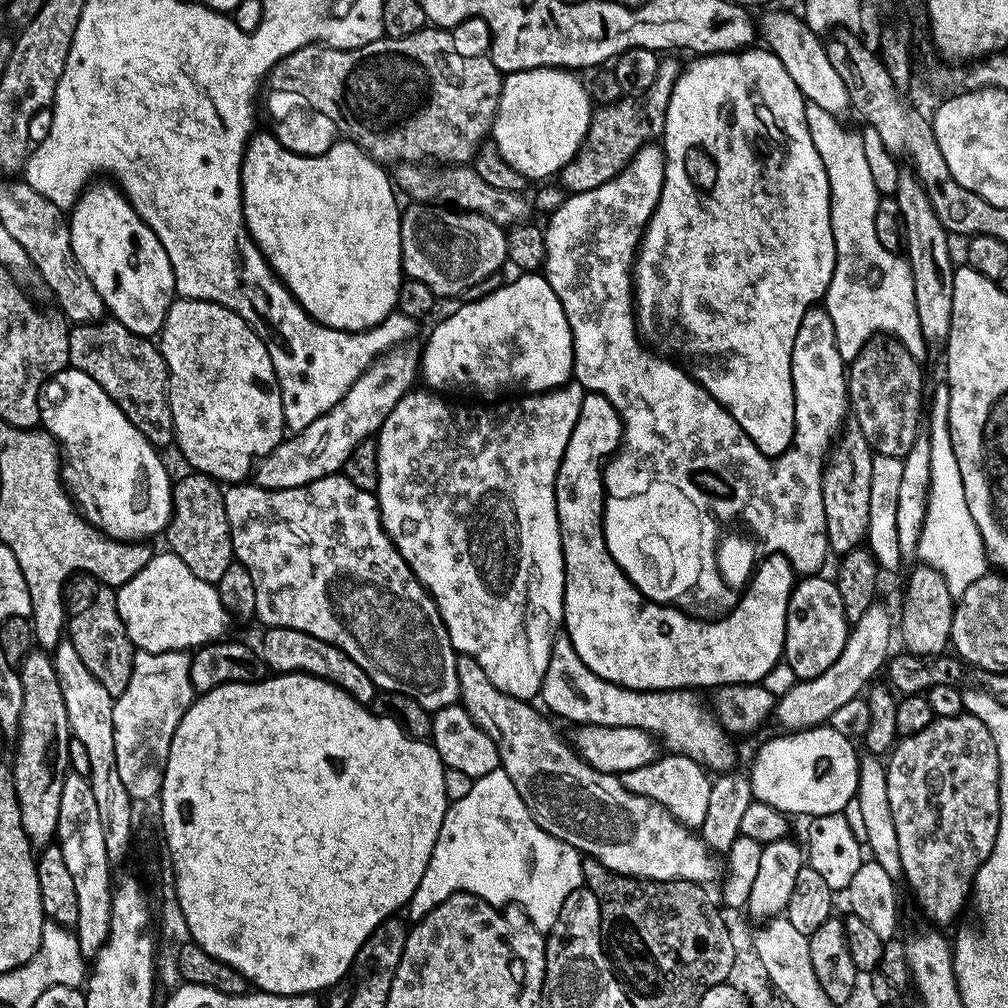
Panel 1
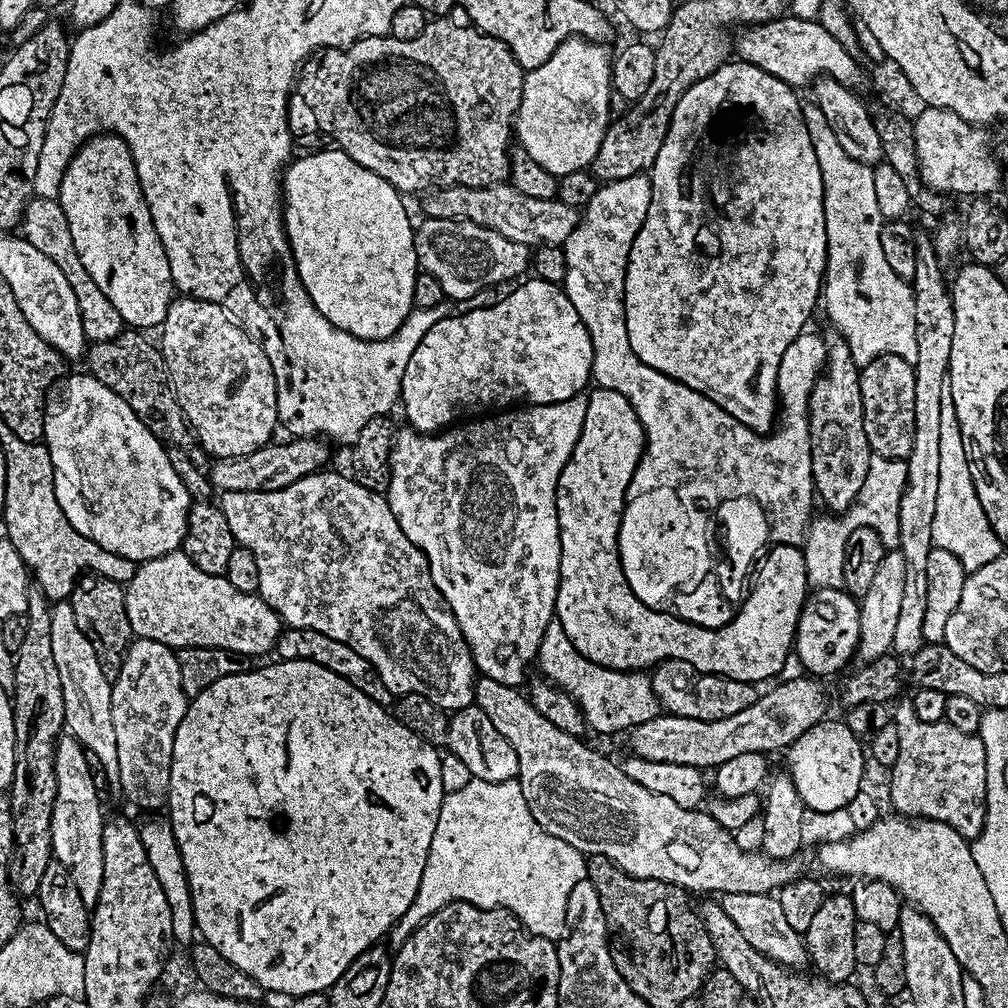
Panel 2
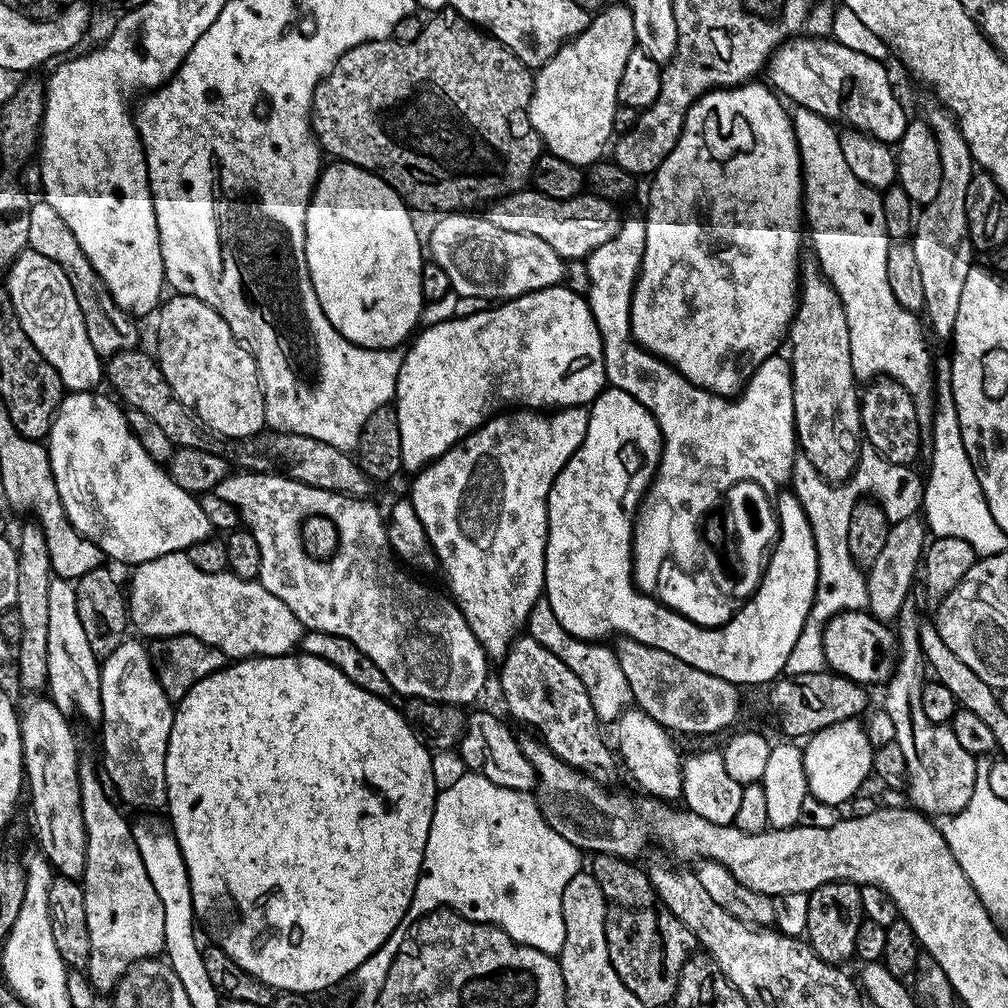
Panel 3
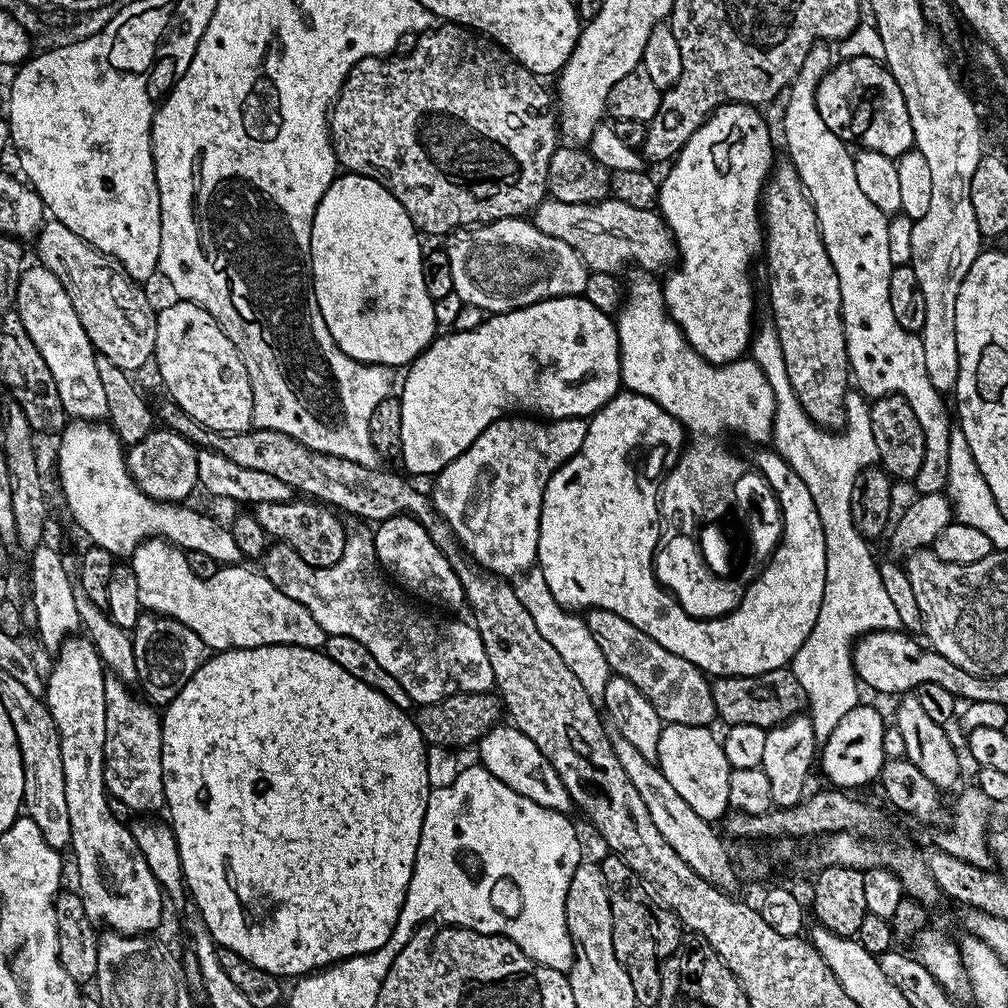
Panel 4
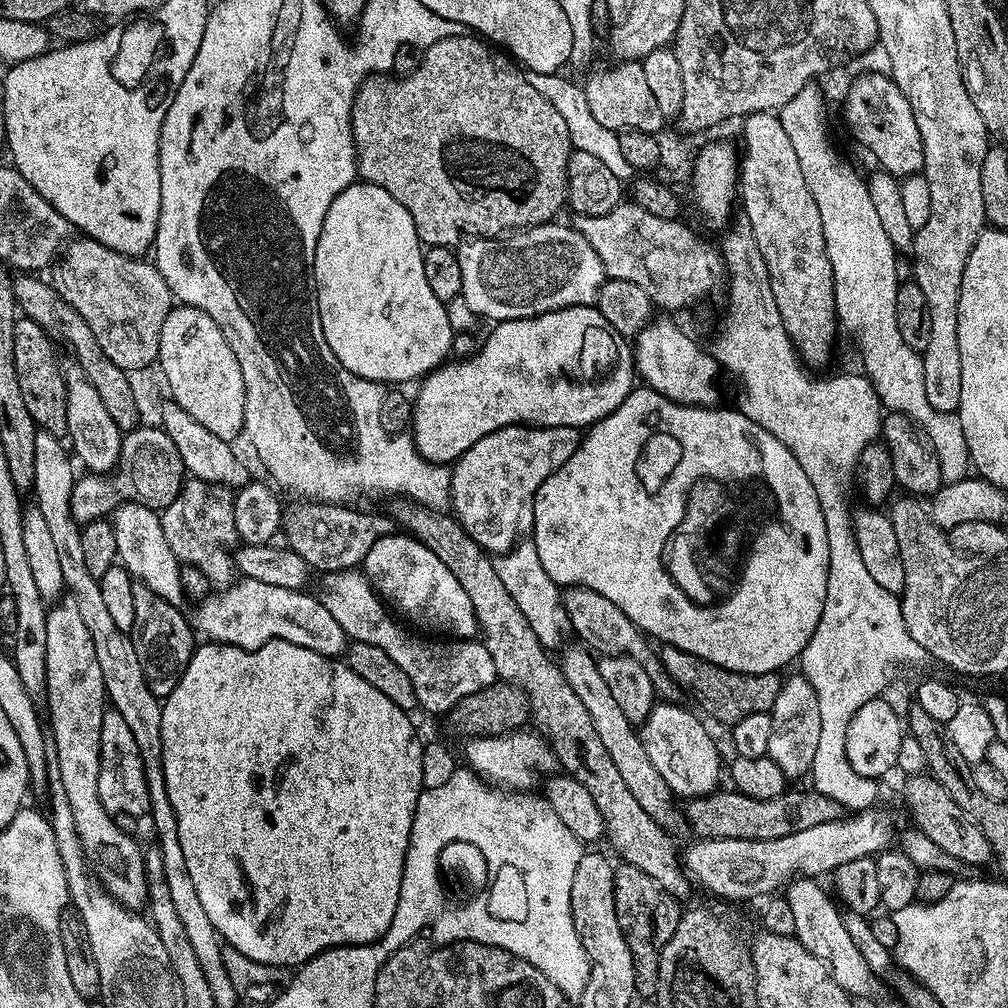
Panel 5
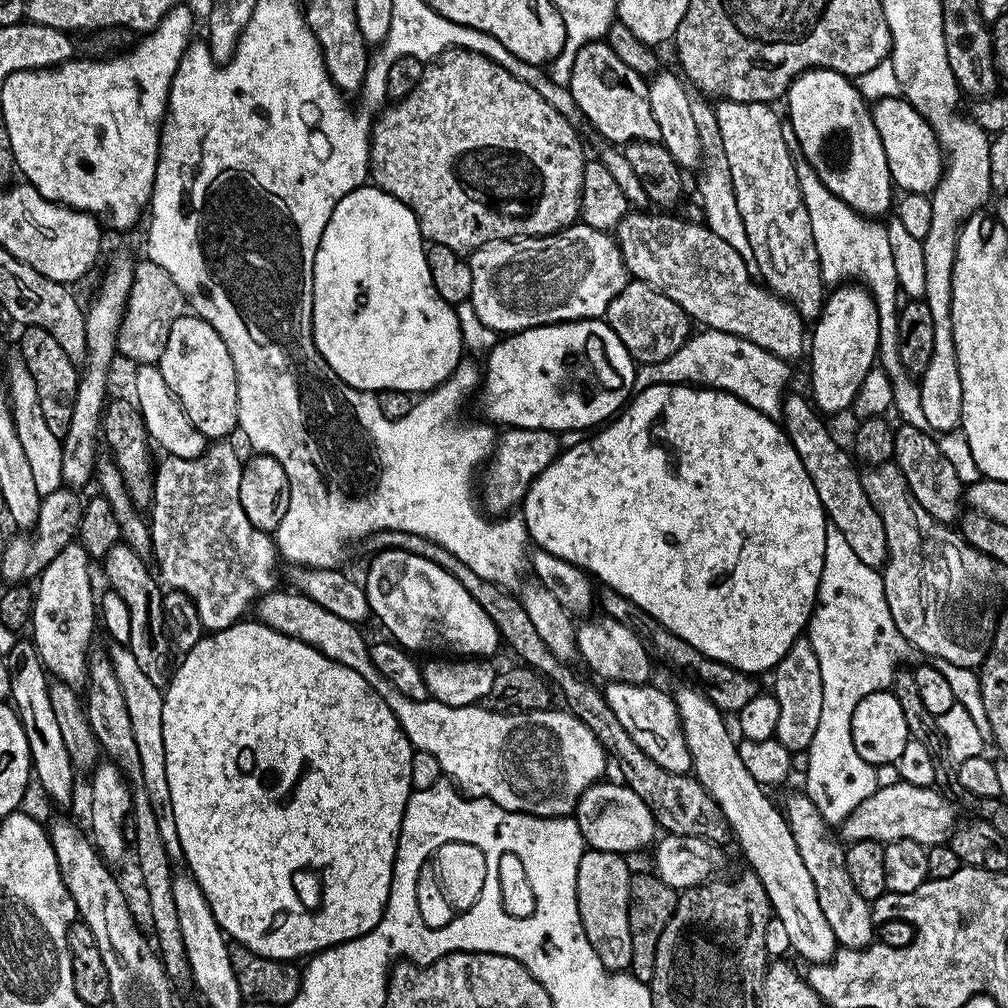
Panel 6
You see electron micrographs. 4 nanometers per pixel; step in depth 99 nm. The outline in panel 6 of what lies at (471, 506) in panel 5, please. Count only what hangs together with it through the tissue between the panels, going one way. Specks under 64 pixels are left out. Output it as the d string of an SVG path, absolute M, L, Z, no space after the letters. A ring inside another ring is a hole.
M508 428L501 431L492 449L492 455L483 469L484 481L481 484L479 481L478 484L478 496L482 501L483 511L496 518L511 513L508 511L523 501L526 490L532 485L534 478L538 478L542 470L546 470L546 466L550 466L550 462L554 462L560 455L560 440L561 437L557 433L541 428Z

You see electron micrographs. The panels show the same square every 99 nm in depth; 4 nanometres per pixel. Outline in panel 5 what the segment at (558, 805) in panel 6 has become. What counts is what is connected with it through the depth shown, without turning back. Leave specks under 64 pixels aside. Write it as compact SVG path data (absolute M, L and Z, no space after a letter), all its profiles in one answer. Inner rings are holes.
M247 578L237 579L228 585L227 588L209 594L199 601L194 618L194 628L201 637L218 644L233 644L239 648L260 648L271 640L285 640L294 642L294 646L302 646L306 650L314 650L323 656L340 658L345 655L350 643L344 635L342 626L334 619L334 614L326 610L323 599L307 596L307 591L286 590L282 586L269 586L266 582L258 582ZM517 730L501 736L478 736L469 739L464 748L464 756L468 759L467 767L489 785L499 786L504 790L515 790L524 794L535 789L532 787L536 784L536 772L555 773L558 757L539 731L528 731Z

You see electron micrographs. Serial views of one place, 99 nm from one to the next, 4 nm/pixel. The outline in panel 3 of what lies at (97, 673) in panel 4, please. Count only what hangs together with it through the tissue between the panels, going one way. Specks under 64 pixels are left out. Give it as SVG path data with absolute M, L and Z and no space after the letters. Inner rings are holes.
M86 758L80 760L80 797L88 835L82 877L86 927L90 930L90 962L86 975L97 993L112 994L133 963L150 960L163 953L166 921L162 915L162 898L158 898L150 882L150 874L146 874L129 817L124 817L121 809L106 798L97 761L95 764Z

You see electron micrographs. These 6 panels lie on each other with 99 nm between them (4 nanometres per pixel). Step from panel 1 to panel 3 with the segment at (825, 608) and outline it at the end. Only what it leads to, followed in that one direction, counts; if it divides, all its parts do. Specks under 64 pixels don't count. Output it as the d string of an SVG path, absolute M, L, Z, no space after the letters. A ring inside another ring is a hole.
M857 610L854 612L840 612L837 616L828 619L828 625L822 634L822 650L824 651L824 663L831 671L848 680L857 682L869 682L880 672L880 667L885 668L885 673L892 673L896 669L896 658L898 655L898 641L895 631L888 632L889 625L885 621L876 619L867 610Z

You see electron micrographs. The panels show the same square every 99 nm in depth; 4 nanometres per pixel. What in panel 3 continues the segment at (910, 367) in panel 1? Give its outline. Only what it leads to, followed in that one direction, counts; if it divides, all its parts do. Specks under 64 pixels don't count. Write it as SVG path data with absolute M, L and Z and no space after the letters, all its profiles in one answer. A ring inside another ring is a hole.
M876 378L865 383L860 392L860 426L863 439L882 458L895 464L912 466L917 463L922 429L916 420L916 407L906 386L887 378Z

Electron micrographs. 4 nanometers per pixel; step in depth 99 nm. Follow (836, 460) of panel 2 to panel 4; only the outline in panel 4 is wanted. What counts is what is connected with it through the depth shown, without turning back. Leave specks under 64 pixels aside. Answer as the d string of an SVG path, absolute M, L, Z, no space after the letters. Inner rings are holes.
M781 159L768 177L762 197L762 220L766 225L766 256L768 252L768 304L772 307L771 323L776 326L778 342L786 362L786 374L794 394L814 423L825 430L836 430L844 423L844 400L850 391L850 365L846 350L844 315L842 314L842 290L838 286L838 274L834 262L826 254L824 239L818 226L818 214L808 196L806 186L800 180L798 170L791 160Z

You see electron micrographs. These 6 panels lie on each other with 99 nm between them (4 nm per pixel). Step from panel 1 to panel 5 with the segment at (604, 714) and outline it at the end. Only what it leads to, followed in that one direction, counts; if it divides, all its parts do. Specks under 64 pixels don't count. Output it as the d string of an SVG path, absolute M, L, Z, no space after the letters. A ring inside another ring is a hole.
M525 538L511 552L503 553L495 565L498 578L502 578L502 586L506 586L506 590L510 590L510 598L518 602L518 610L526 614L534 634L538 634L545 648L553 649L560 635L569 627L568 615L564 609L561 589L550 578L550 574L542 570L542 558L538 558L536 545L531 539Z

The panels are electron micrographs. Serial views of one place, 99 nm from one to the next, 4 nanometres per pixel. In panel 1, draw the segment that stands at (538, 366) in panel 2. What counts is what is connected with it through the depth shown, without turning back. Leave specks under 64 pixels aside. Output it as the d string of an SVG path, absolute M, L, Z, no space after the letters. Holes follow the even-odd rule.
M520 274L517 280L512 280L509 284L504 284L501 288L496 288L493 292L488 292L485 296L480 296L477 300L472 300L469 304L461 306L457 312L449 314L445 320L440 320L432 328L432 333L428 336L424 348L420 352L419 375L425 380L429 389L440 394L449 394L455 388L461 388L464 392L477 392L480 396L504 396L509 394L535 394L537 392L549 392L551 388L561 388L563 384L569 383L573 379L572 363L574 362L574 338L570 330L570 322L566 318L566 310L562 310L562 302L558 294L550 286L550 282L543 274Z

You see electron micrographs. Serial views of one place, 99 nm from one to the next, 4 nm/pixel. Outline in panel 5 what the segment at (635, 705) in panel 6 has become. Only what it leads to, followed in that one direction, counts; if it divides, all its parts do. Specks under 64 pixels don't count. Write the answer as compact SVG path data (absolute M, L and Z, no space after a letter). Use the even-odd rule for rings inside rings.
M660 702L653 705L651 713L639 727L640 740L657 772L677 797L684 796L683 798L689 800L705 796L719 787L718 748L704 726L705 721L695 711L692 713L672 703L676 702Z

